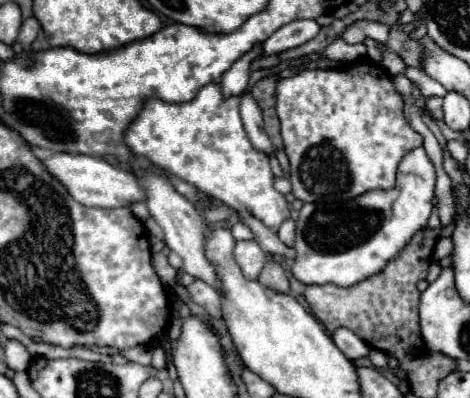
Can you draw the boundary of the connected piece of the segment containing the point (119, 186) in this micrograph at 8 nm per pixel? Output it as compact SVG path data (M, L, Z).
M56 153L42 163L44 163L44 169L54 179L58 179L80 205L86 205L86 207L130 207L136 201L144 201L144 189L140 187L136 177L116 165L110 165L104 159L90 157L90 155Z

